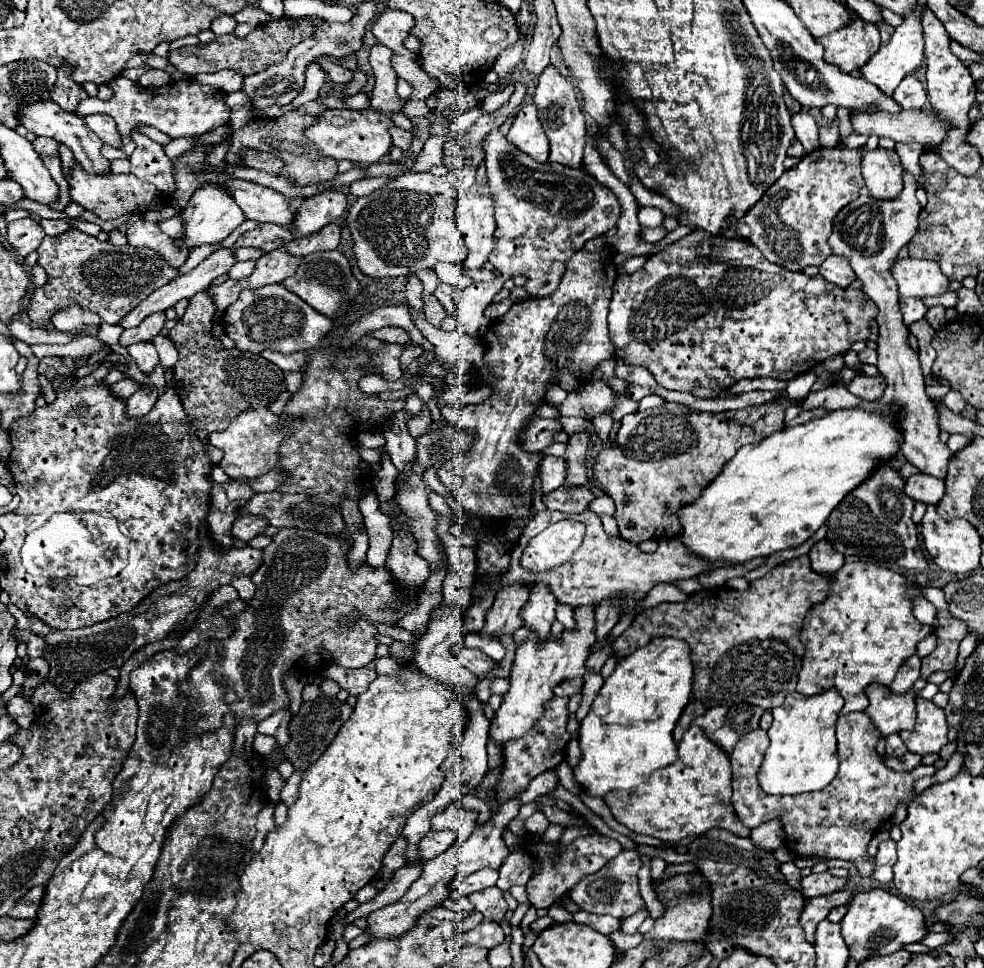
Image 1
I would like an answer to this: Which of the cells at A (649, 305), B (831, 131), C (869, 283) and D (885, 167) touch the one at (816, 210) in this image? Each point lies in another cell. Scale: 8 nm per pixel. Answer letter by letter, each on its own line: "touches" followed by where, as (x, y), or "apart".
A: touches (772, 262)
B: touches (832, 146)
C: touches (833, 221)
D: touches (861, 171)

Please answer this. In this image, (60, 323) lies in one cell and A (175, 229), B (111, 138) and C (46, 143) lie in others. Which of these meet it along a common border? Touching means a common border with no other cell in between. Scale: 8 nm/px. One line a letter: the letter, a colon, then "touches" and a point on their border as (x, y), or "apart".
A: apart
B: apart
C: apart

